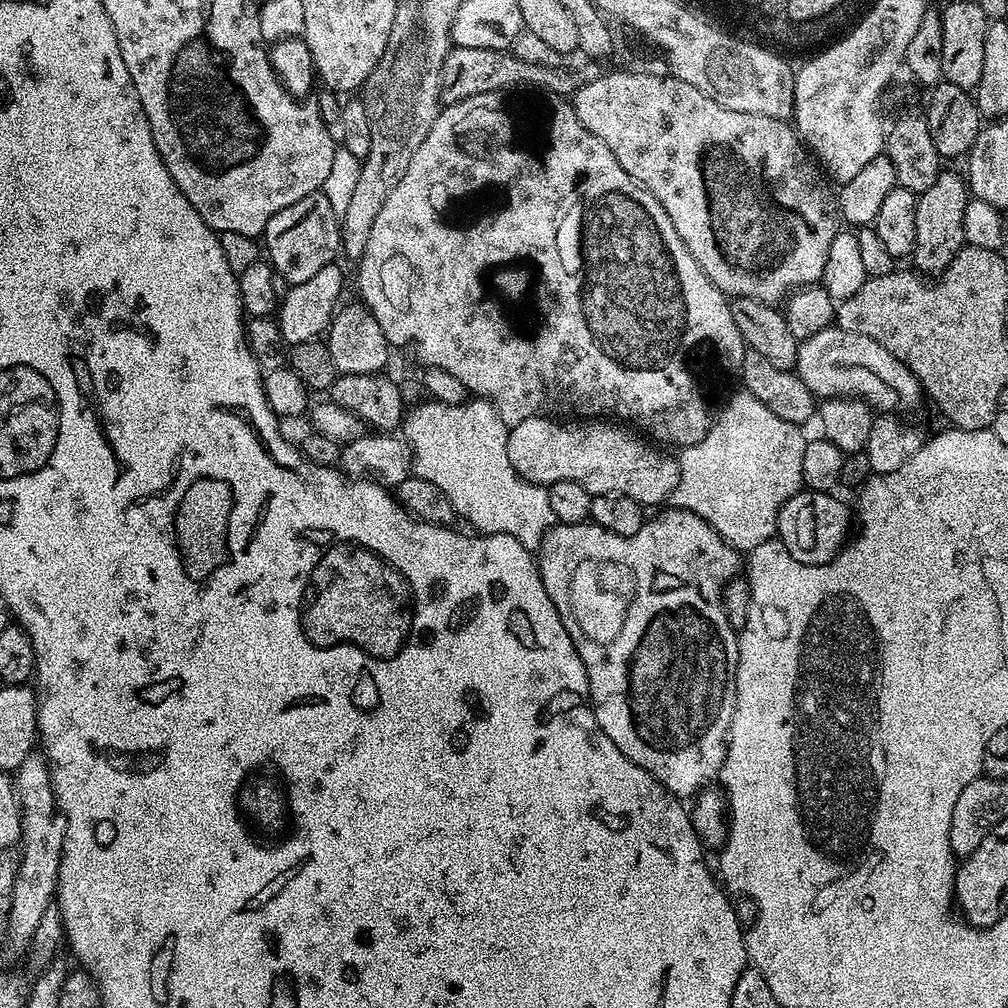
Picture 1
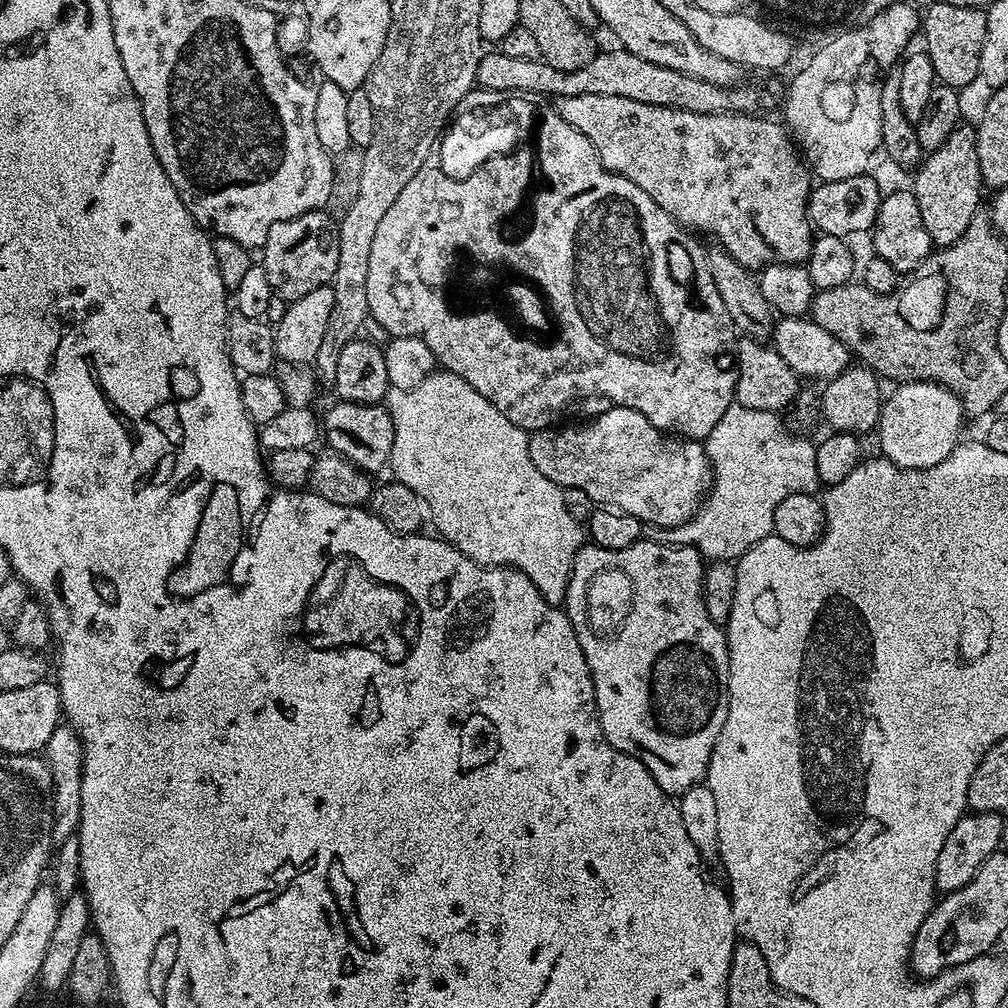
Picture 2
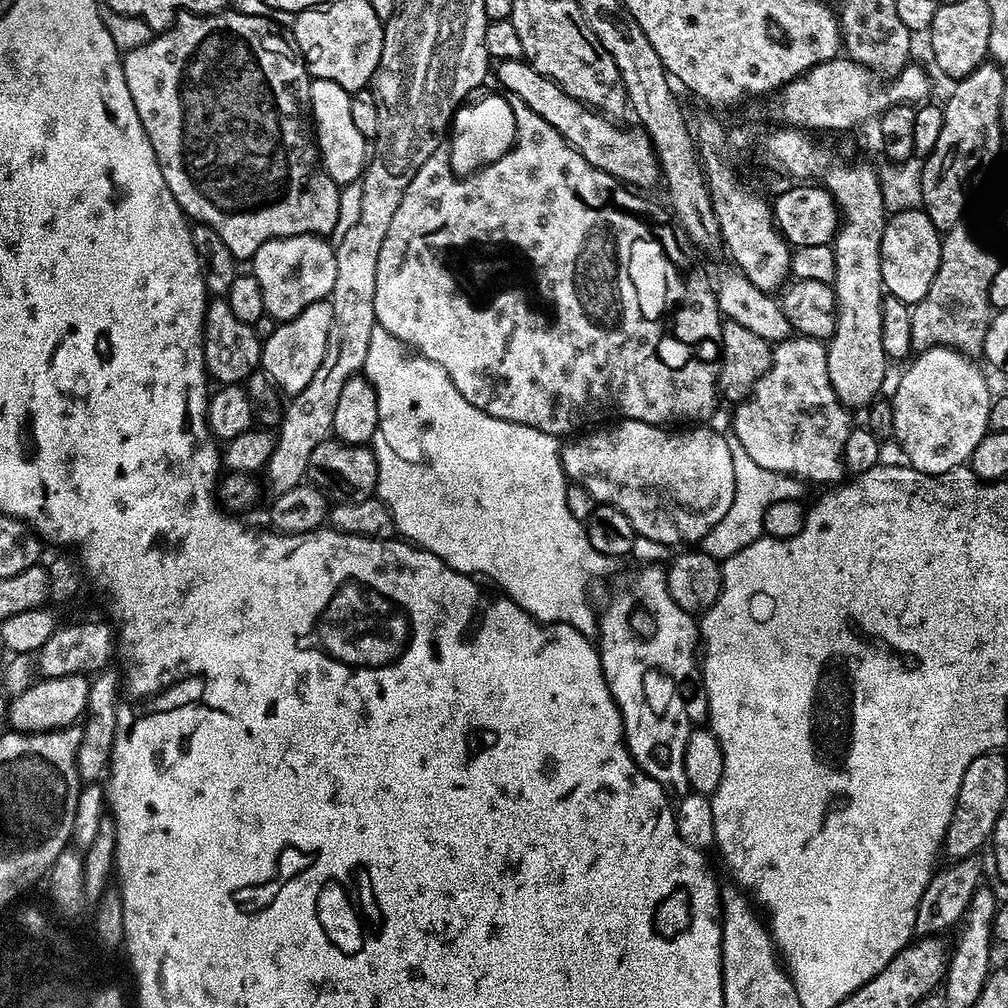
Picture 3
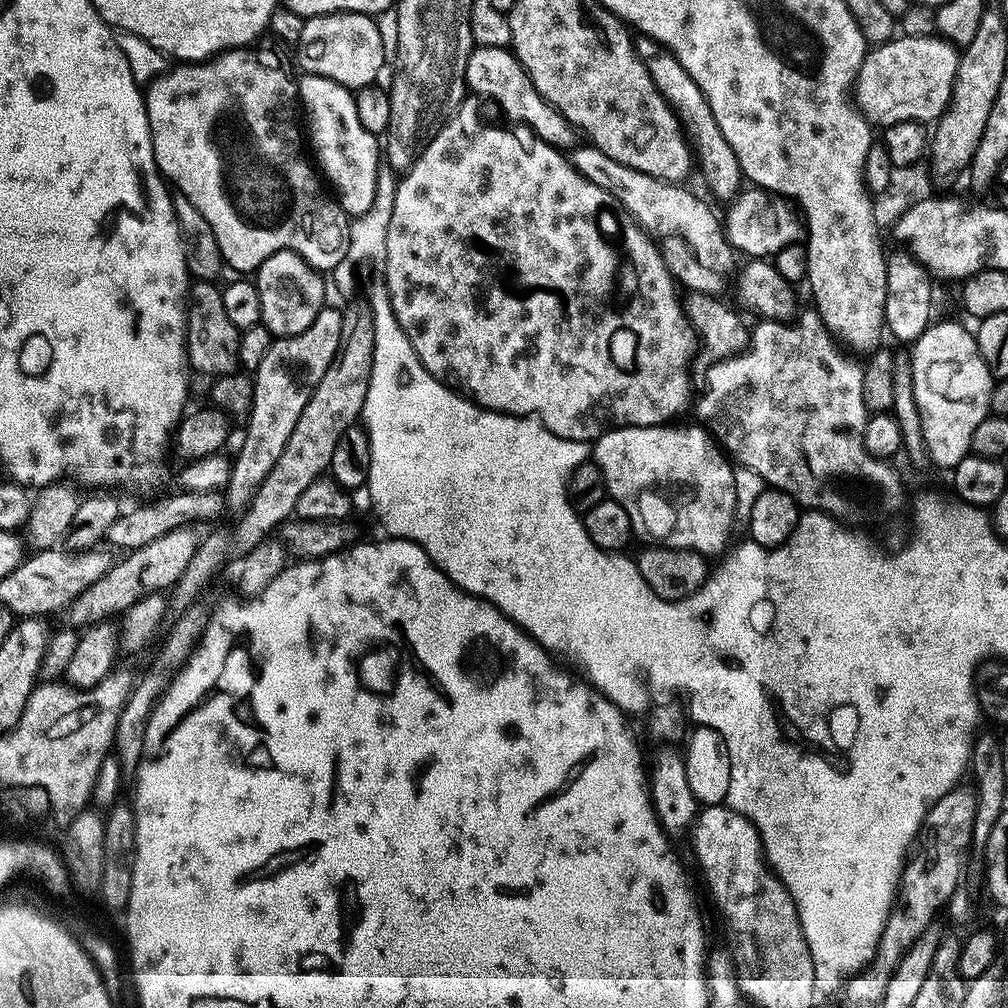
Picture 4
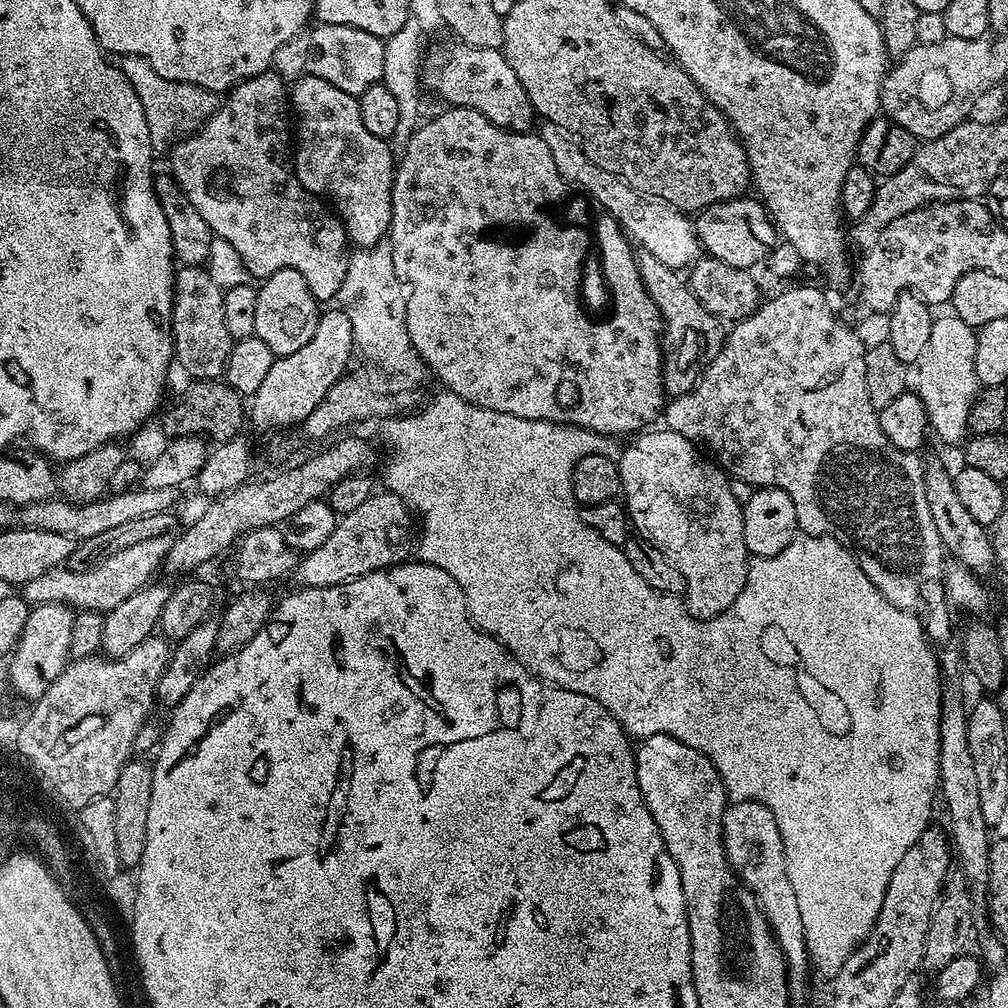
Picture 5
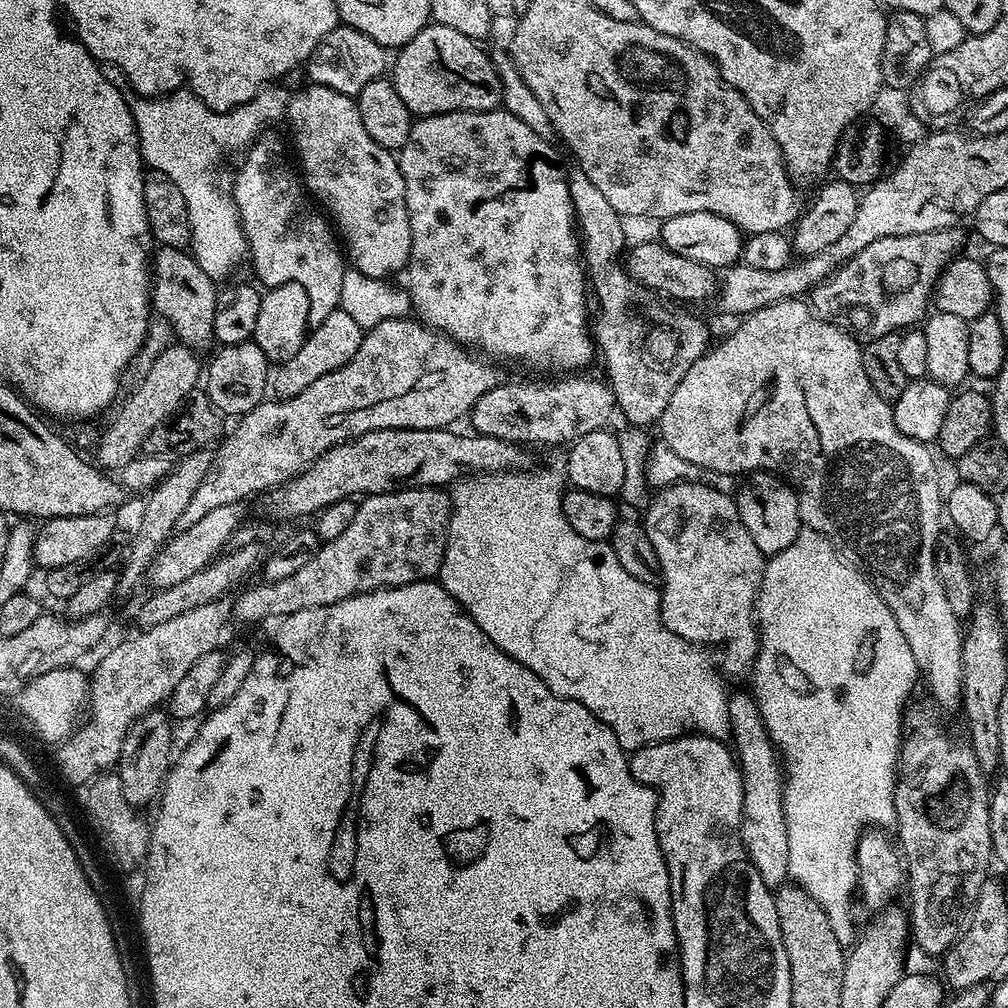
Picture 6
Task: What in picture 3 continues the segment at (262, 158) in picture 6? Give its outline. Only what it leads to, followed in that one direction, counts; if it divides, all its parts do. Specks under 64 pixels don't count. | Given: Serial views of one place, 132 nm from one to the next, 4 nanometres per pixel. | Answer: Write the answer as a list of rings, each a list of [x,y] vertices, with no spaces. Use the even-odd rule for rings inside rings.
[[[235,10],[211,14],[180,14],[177,15],[171,28],[153,35],[152,39],[141,48],[125,51],[122,59],[126,86],[130,86],[130,98],[134,98],[134,110],[138,110],[138,118],[142,118],[144,129],[150,138],[150,146],[154,146],[154,154],[160,163],[162,178],[166,178],[166,186],[170,186],[170,194],[174,194],[185,216],[213,228],[218,238],[222,238],[222,242],[230,246],[237,261],[247,261],[258,250],[258,246],[279,236],[328,238],[331,237],[331,232],[337,231],[340,188],[324,171],[320,150],[314,139],[314,121],[310,115],[312,86],[308,68],[300,59],[293,41],[281,31],[276,21],[266,17],[251,17],[250,14],[242,14]]]

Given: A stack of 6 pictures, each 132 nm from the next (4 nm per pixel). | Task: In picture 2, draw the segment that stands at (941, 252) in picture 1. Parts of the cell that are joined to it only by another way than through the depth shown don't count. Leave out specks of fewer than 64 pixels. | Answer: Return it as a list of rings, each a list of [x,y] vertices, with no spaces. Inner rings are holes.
[[[975,127],[956,128],[954,134],[950,134],[942,146],[938,146],[938,150],[927,153],[918,171],[920,173],[914,176],[914,191],[918,210],[922,210],[922,226],[926,226],[926,234],[930,234],[937,249],[948,248],[966,234],[970,222],[981,211],[982,181]]]

